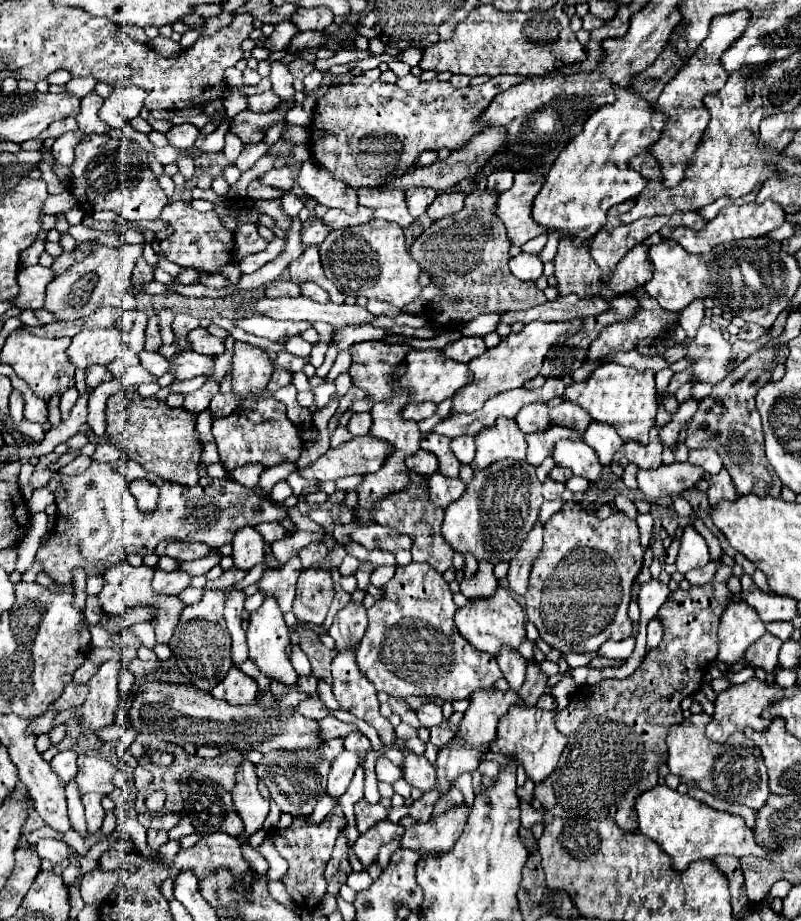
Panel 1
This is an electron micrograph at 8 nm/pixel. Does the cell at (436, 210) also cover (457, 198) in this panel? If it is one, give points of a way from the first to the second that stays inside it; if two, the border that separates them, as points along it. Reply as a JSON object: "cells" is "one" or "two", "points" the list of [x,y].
{"cells":"one","points":[[438,210]]}

